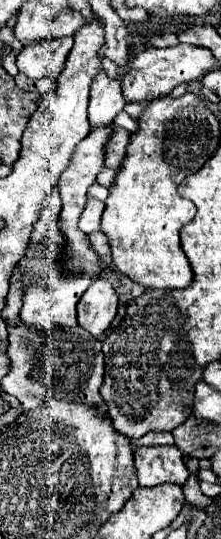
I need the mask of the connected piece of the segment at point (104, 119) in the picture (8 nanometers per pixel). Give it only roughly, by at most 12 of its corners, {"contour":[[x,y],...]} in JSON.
{"contour":[[101,69],[91,83],[89,123],[109,125],[125,107],[121,85]]}

